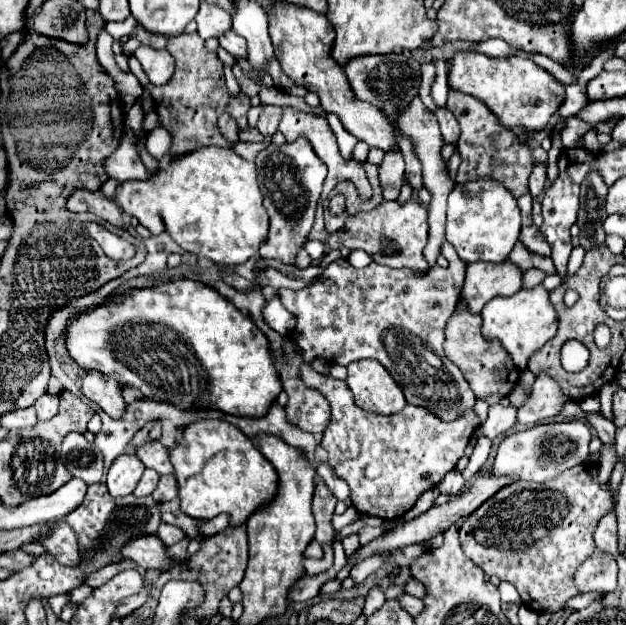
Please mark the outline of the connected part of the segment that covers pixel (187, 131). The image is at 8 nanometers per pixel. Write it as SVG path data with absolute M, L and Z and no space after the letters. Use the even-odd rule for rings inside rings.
M193 33L193 35L177 35L171 39L171 47L195 47L195 73L191 63L187 65L185 61L177 63L175 73L171 77L169 83L165 83L163 87L157 87L149 81L149 77L145 75L145 71L141 69L141 65L129 65L131 73L139 79L139 83L151 93L151 97L155 99L155 111L159 115L159 127L167 129L171 135L171 149L169 155L181 157L187 155L191 151L197 151L201 147L225 147L231 149L233 143L227 141L217 127L217 119L221 113L229 113L239 129L247 127L247 109L249 109L249 97L245 97L243 93L239 93L237 97L229 93L229 89L225 87L225 79L223 79L223 63L217 57L215 51L207 51L205 49L205 41ZM237 101L237 103L235 103Z

